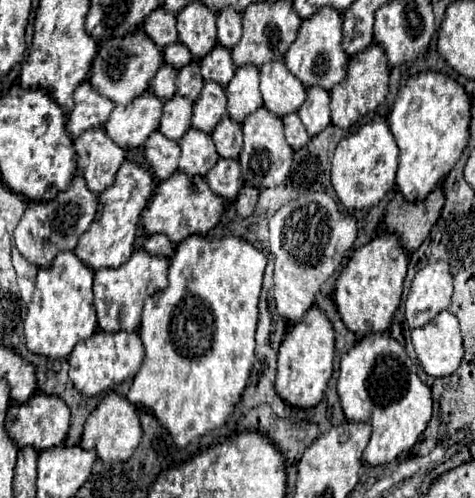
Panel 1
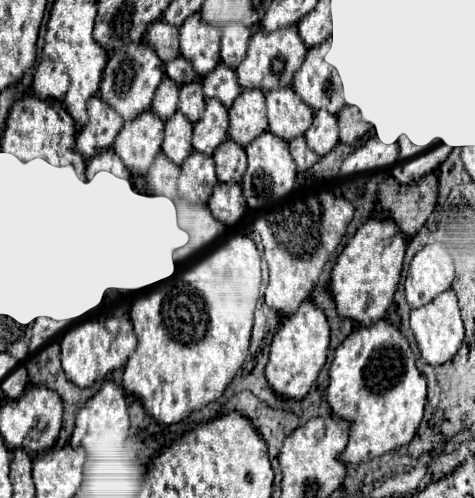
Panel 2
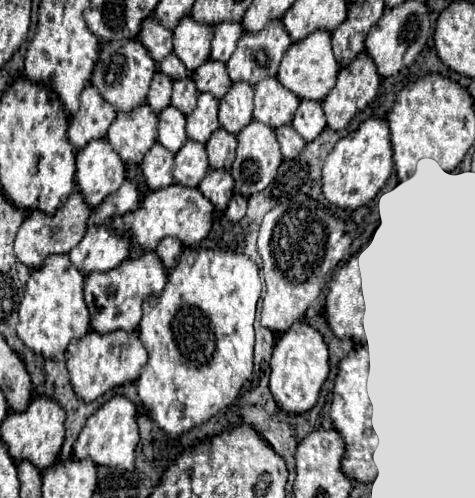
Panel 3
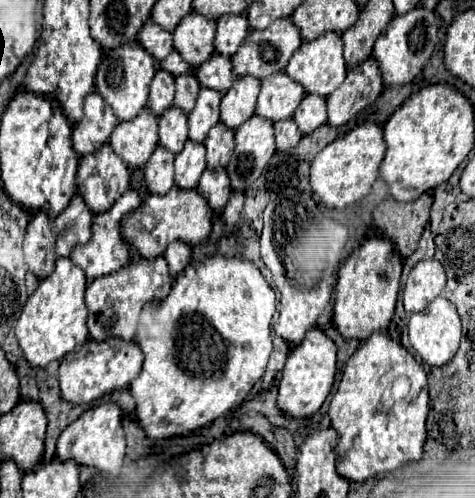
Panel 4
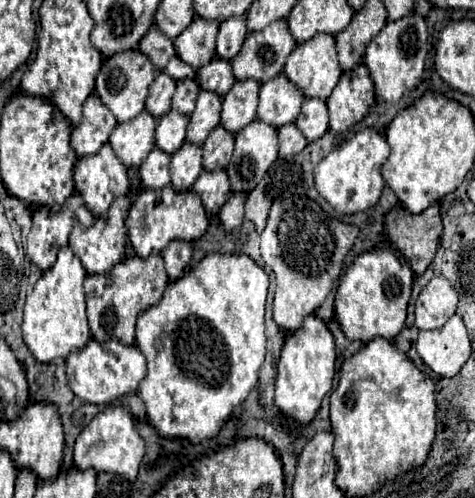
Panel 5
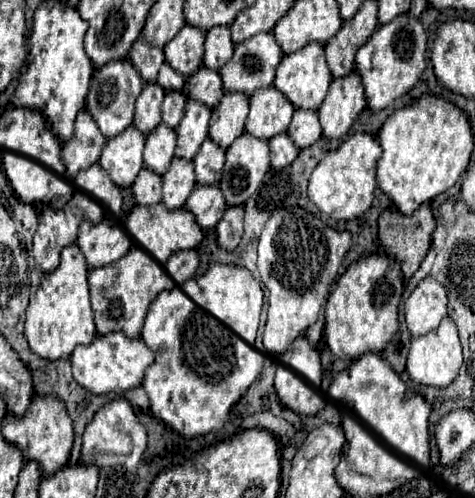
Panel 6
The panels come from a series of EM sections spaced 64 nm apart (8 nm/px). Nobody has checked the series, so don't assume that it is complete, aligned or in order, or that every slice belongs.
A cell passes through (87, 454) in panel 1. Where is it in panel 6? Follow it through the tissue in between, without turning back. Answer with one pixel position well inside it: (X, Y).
(63, 496)

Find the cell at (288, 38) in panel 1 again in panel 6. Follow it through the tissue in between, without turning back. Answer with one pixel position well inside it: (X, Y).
(254, 61)

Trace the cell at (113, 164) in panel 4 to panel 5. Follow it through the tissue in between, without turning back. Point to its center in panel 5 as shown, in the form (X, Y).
(99, 177)

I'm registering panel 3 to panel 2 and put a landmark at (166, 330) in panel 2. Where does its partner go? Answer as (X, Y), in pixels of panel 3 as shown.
(177, 347)

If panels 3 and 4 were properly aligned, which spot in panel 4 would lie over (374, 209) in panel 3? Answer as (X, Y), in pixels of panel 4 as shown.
(363, 210)

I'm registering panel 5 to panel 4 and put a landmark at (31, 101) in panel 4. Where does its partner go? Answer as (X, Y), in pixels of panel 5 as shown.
(29, 101)

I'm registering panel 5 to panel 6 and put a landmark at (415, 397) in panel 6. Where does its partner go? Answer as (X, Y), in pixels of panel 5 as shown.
(423, 383)

